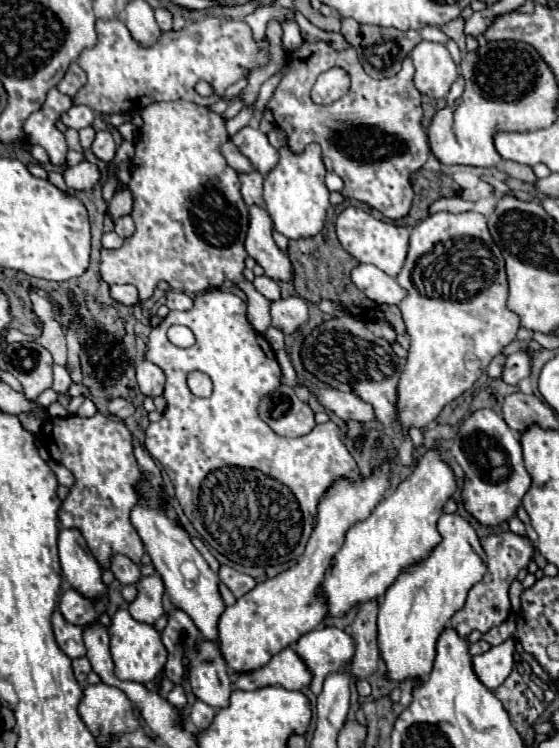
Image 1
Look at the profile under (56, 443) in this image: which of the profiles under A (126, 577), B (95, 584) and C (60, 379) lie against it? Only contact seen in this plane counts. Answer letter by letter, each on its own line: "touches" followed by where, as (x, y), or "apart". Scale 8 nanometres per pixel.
A: touches (123, 555)
B: touches (84, 542)
C: apart

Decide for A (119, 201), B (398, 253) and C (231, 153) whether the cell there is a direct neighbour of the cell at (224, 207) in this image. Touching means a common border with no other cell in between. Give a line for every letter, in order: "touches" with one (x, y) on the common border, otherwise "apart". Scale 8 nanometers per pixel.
A: touches (132, 198)
B: apart
C: touches (225, 158)

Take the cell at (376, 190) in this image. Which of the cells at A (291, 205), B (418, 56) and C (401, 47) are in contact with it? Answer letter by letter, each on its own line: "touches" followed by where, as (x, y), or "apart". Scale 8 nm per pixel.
A: touches (320, 150)
B: touches (413, 76)
C: touches (370, 75)

